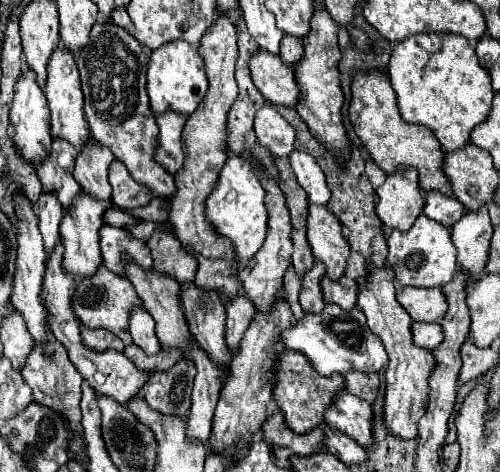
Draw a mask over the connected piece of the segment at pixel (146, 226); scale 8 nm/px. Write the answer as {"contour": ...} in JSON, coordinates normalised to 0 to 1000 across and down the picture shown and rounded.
{"contour":[[[284,468],[284,472],[276,472],[272,481],[252,481],[268,502],[276,502],[276,506],[288,506],[288,511],[296,511],[296,502],[312,489],[312,472],[304,472],[304,468]]]}

